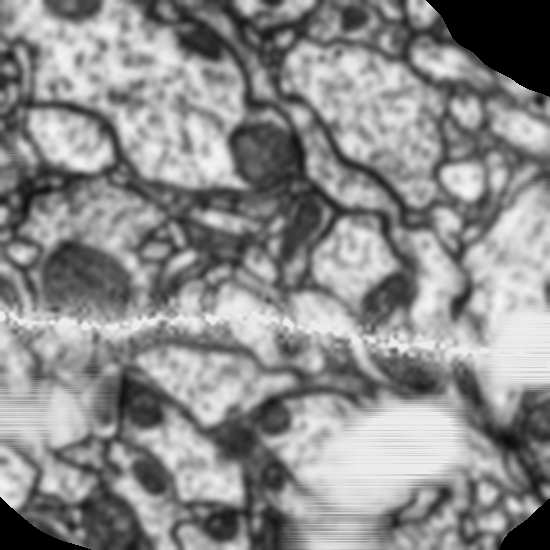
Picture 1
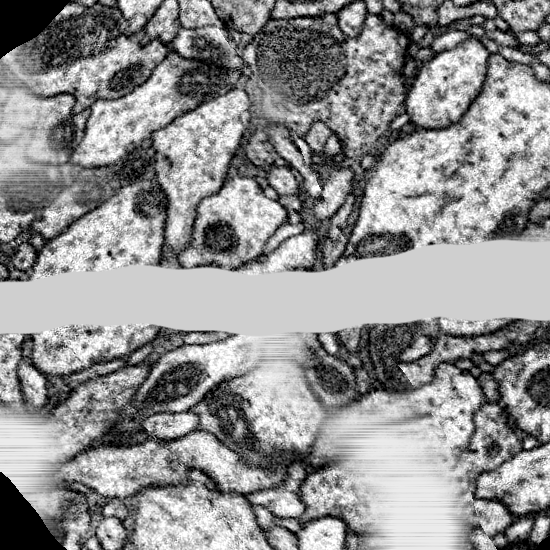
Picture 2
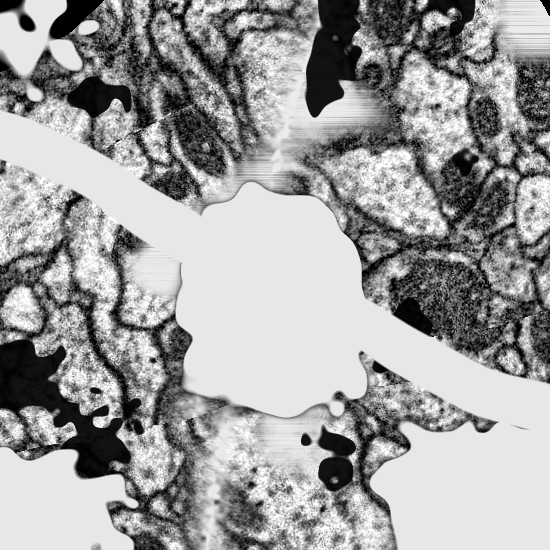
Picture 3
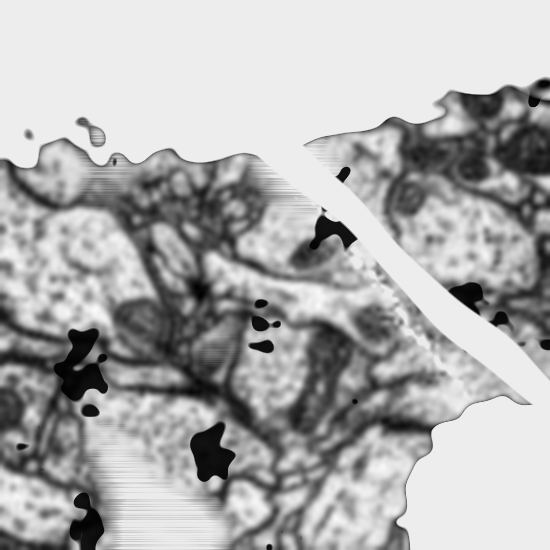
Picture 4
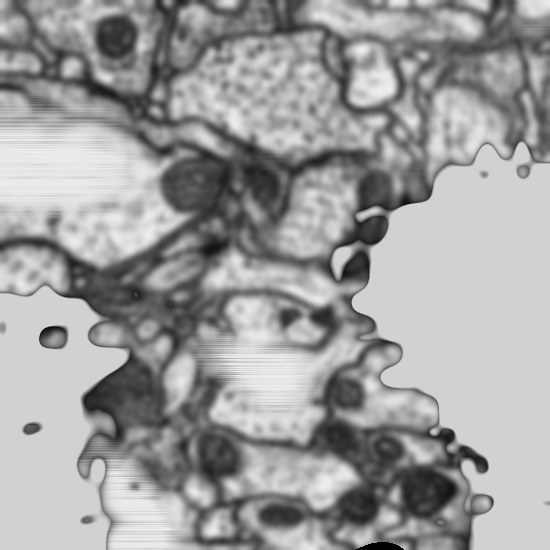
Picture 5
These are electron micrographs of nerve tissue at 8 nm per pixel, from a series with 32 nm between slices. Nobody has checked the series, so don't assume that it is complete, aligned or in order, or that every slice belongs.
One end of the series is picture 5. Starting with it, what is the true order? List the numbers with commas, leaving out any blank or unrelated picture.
5, 4, 2, 1, 3

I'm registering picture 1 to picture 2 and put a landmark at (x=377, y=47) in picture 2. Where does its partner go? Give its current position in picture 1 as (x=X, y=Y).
(x=45, y=219)

